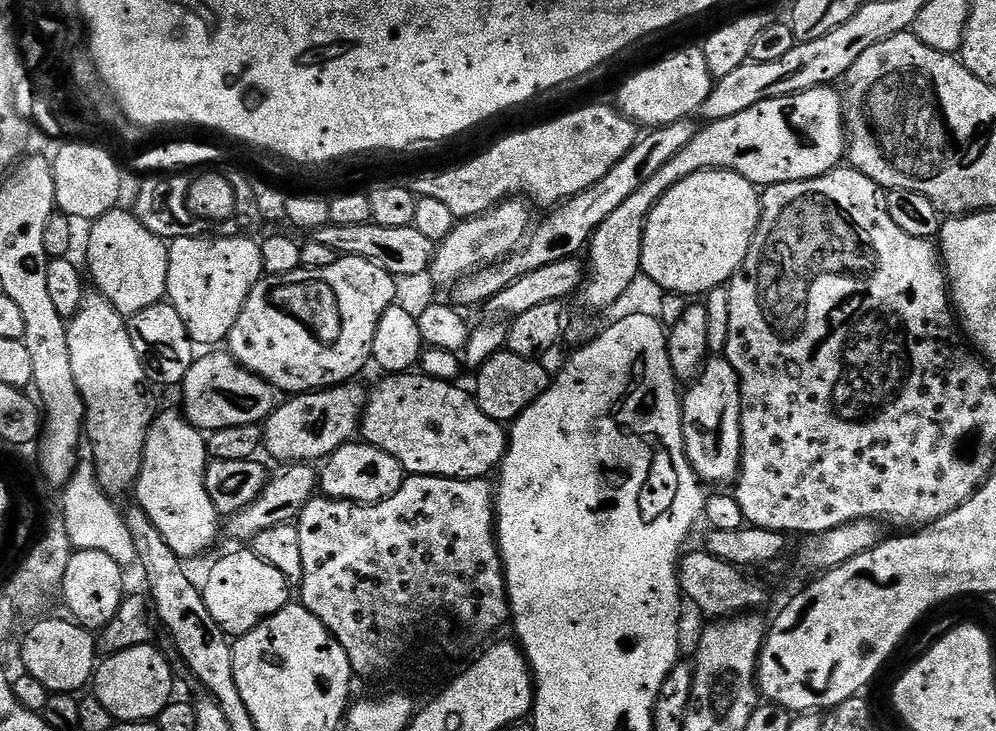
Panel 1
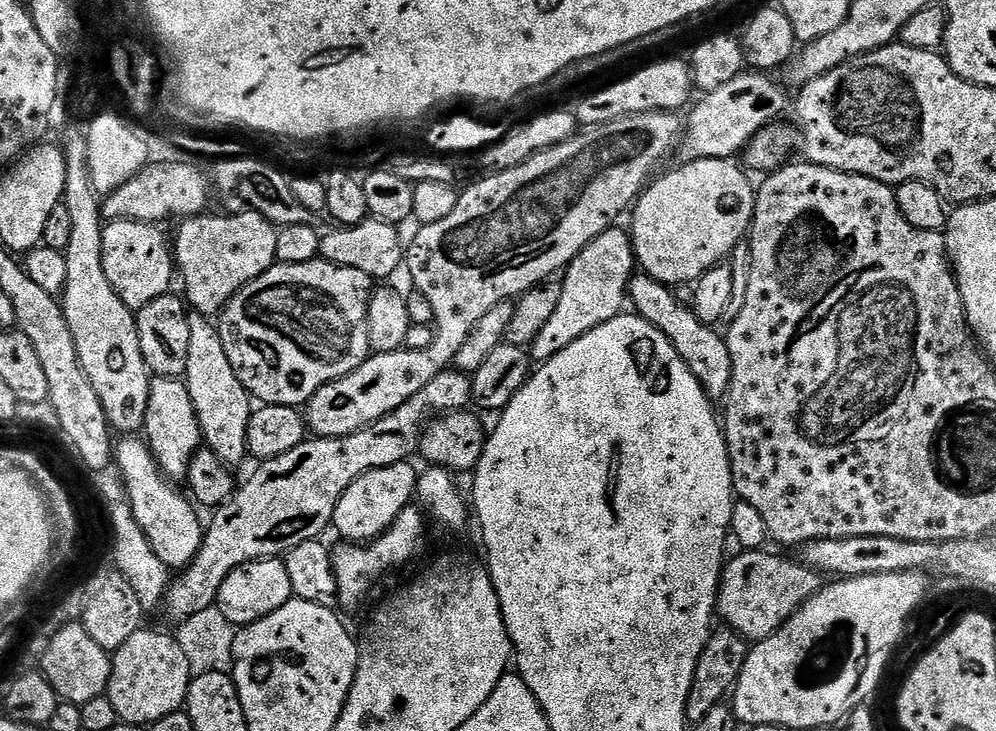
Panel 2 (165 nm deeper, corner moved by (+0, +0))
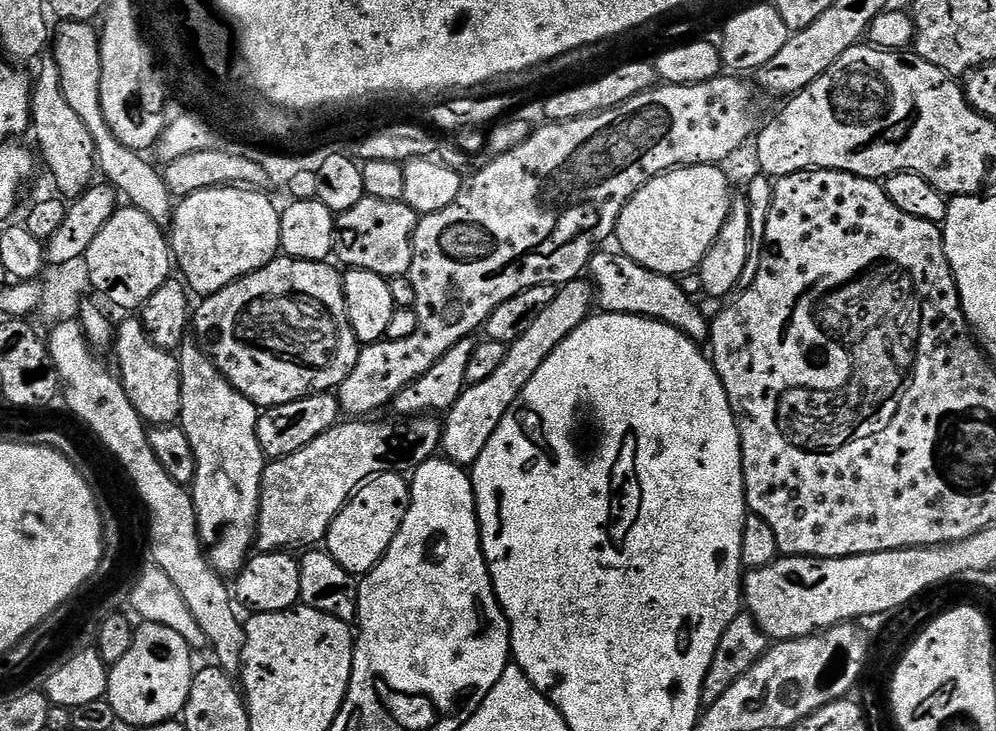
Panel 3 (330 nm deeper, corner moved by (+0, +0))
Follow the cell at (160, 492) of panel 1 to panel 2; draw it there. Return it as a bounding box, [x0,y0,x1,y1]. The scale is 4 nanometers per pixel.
[142,376,202,481]

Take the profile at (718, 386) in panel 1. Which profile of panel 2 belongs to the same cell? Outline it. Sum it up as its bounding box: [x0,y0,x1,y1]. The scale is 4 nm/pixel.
[627,274,732,402]

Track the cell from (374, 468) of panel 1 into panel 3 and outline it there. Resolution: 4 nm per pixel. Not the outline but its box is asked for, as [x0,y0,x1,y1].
[326,472,410,577]

